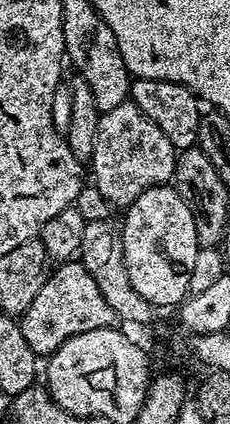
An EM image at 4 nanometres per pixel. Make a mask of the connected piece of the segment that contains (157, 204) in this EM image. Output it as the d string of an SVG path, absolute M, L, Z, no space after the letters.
M155 185L146 191L141 191L130 206L125 208L120 223L120 238L122 240L122 256L128 271L128 281L132 281L132 289L140 293L155 308L177 308L187 298L189 285L189 270L199 249L196 237L194 214L190 211L190 203L179 197L178 192L170 185Z

